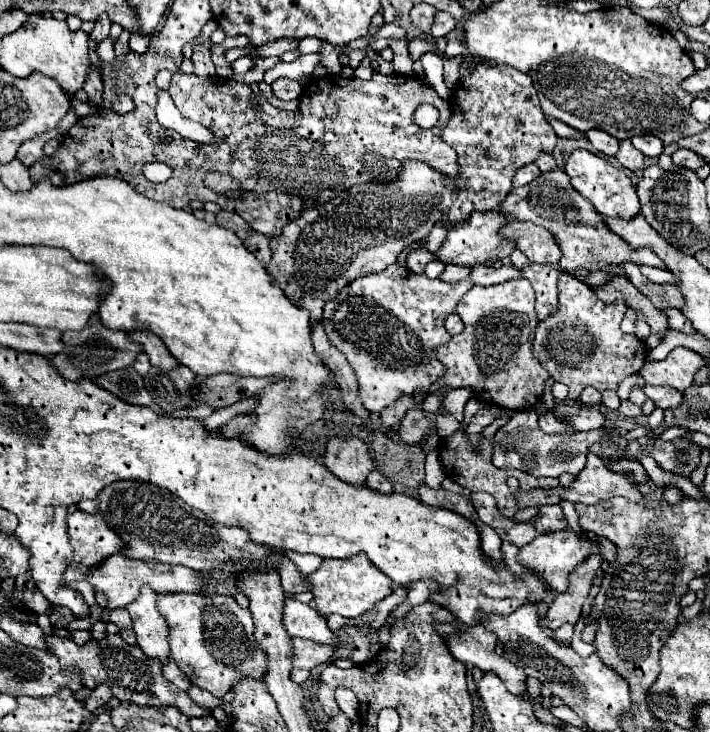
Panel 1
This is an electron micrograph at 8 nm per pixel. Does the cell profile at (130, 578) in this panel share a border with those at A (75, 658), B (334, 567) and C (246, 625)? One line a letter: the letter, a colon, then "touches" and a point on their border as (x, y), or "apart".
A: apart
B: apart
C: touches (181, 592)

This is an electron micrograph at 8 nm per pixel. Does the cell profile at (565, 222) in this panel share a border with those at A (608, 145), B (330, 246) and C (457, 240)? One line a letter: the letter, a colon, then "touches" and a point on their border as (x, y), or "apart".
A: apart
B: touches (505, 197)
C: touches (504, 213)

